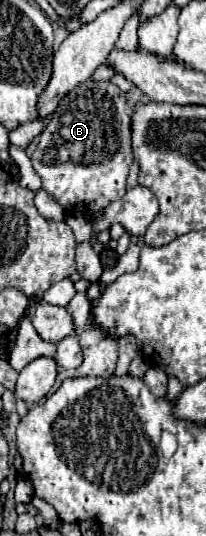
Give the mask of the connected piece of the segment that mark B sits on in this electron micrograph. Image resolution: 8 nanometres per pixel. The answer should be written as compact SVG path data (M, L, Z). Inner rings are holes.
M84 81L74 87L54 111L50 123L38 137L36 151L32 153L32 167L42 177L42 187L52 195L68 213L82 213L92 219L110 201L118 201L126 193L126 177L132 163L130 147L130 113L124 93L112 81Z

